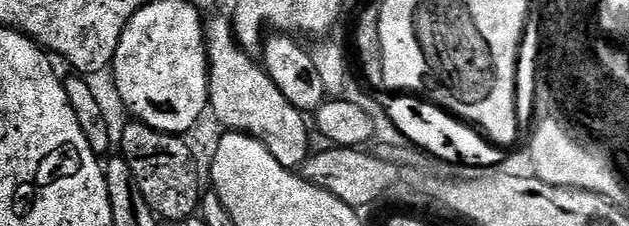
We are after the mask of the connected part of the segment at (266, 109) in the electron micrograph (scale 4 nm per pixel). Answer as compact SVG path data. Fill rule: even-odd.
M228 16L225 17L213 17L208 18L207 24L205 25L205 47L209 54L209 104L208 108L211 110L211 113L214 113L217 116L217 121L224 127L226 130L235 132L235 133L245 133L248 137L254 137L259 143L263 143L267 147L267 151L271 151L271 155L275 155L275 159L280 163L280 165L285 169L291 169L294 171L300 170L301 164L309 158L311 152L311 146L309 146L309 129L311 133L311 125L307 122L306 114L301 113L295 107L291 107L291 103L287 103L286 97L283 95L283 91L279 91L279 87L275 87L273 80L269 78L269 74L265 72L264 68L260 64L257 65L252 61L250 54L246 50L242 49L237 43L237 36L233 34L233 23Z

